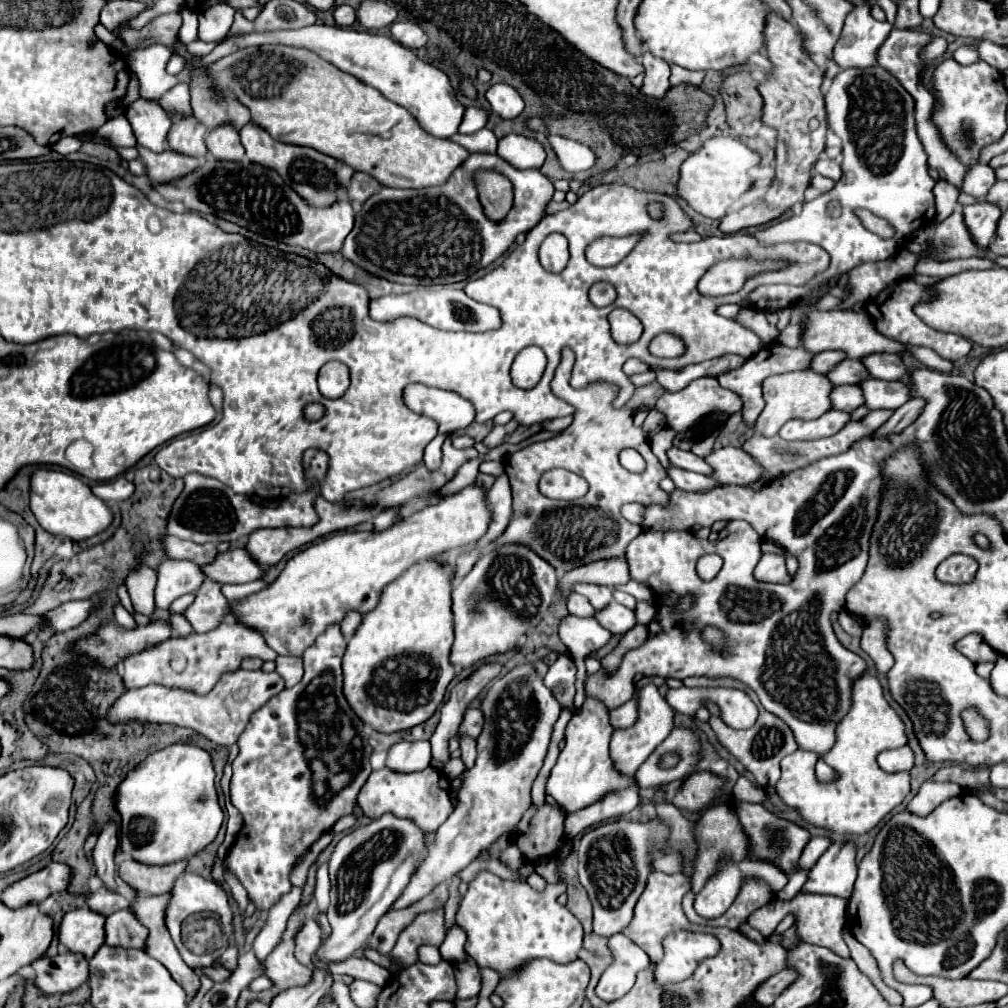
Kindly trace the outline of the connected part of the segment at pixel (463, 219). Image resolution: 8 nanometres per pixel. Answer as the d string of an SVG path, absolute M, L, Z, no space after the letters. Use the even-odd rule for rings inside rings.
M472 153L454 175L444 185L438 187L426 187L426 189L386 189L382 187L378 193L374 193L356 215L354 229L344 241L342 257L354 263L356 267L362 267L364 271L378 275L382 279L390 279L392 283L404 283L404 285L450 285L468 279L476 271L488 267L492 261L496 261L500 255L508 251L508 247L514 243L514 239L520 233L526 233L528 227L534 227L544 215L546 207L552 199L554 187L552 183L538 171L538 169L516 169L510 167L502 157L498 155L486 155L486 153ZM476 169L496 169L502 171L514 185L514 207L510 213L500 221L494 223L486 219L482 213L482 205L478 203L478 193L474 189L472 175Z

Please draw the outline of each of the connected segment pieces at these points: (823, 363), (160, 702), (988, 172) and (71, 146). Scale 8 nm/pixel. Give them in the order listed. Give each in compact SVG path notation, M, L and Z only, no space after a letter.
M820 351L818 355L812 355L810 361L810 369L816 373L826 373L830 371L830 367L834 367L838 361L842 361L846 357L844 351Z
M232 671L222 675L214 689L206 695L194 695L190 691L182 691L178 687L162 687L162 685L146 685L134 691L126 691L116 705L110 709L110 721L150 721L150 723L172 723L180 727L190 727L200 735L208 737L218 745L230 747L238 741L238 735L246 729L250 715L264 707L270 697L278 695L284 689L284 681L278 673L264 671Z
M974 165L966 171L964 175L964 181L962 181L962 187L960 191L962 193L968 193L976 199L982 199L988 195L988 189L994 185L996 177L994 177L994 169L988 167L988 165Z
M75 136L65 137L60 139L60 141L53 146L53 149L62 155L67 155L78 151L82 143L82 140Z

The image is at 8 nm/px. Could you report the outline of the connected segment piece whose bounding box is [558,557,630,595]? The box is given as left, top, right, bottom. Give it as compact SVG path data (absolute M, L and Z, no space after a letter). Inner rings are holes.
M626 557L622 559L602 559L602 561L594 561L594 563L586 563L582 567L576 567L574 571L568 571L562 579L560 579L560 589L564 591L564 595L568 595L572 589L572 583L596 583L596 585L624 585L630 581L630 565L626 563Z

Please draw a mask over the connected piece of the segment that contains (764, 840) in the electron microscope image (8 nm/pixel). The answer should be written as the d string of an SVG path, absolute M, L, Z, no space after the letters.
M736 803L736 815L744 827L744 831L748 833L750 841L752 841L752 855L754 859L768 859L774 865L778 865L784 873L790 873L790 869L796 865L804 845L808 843L808 831L786 821L780 819L776 815L772 815L768 809L764 809L764 805L754 805L754 803Z

